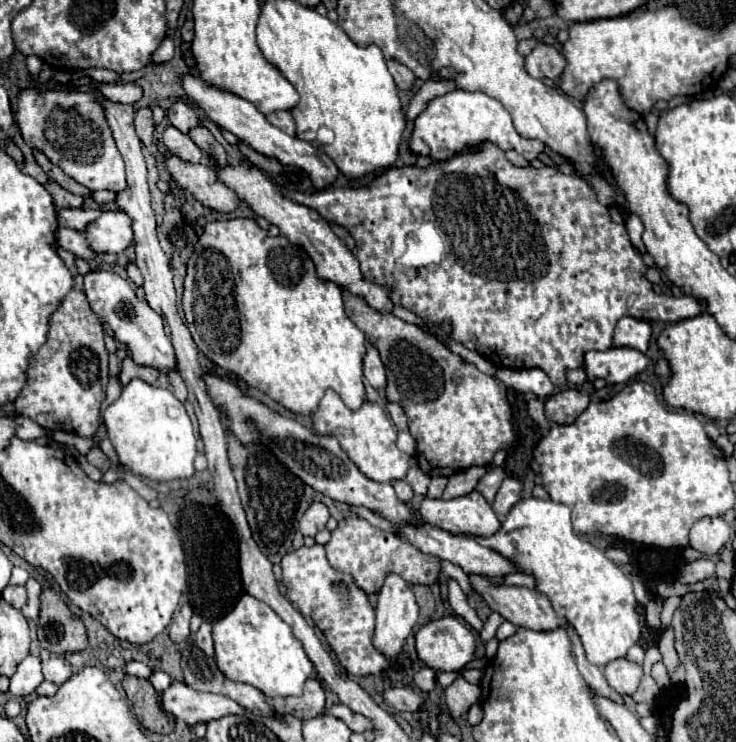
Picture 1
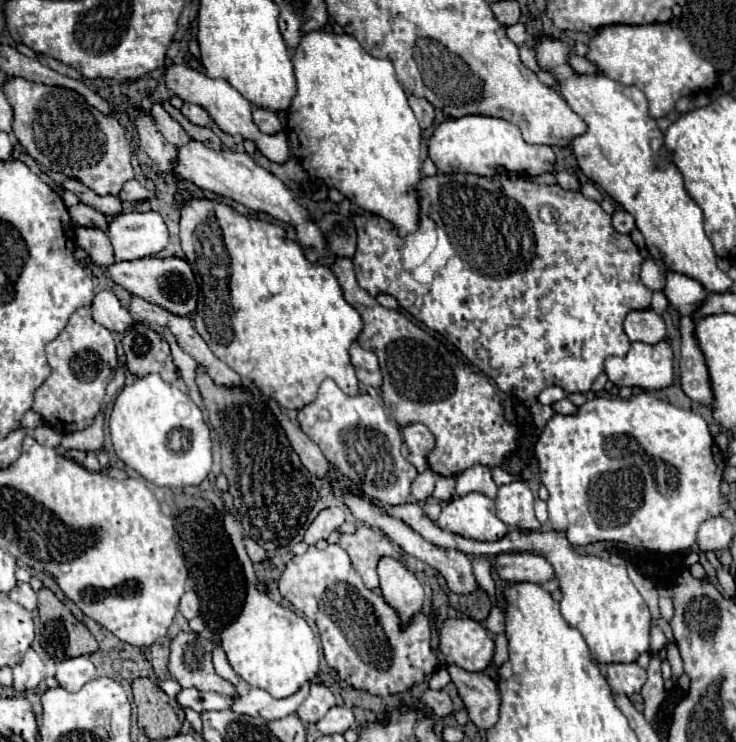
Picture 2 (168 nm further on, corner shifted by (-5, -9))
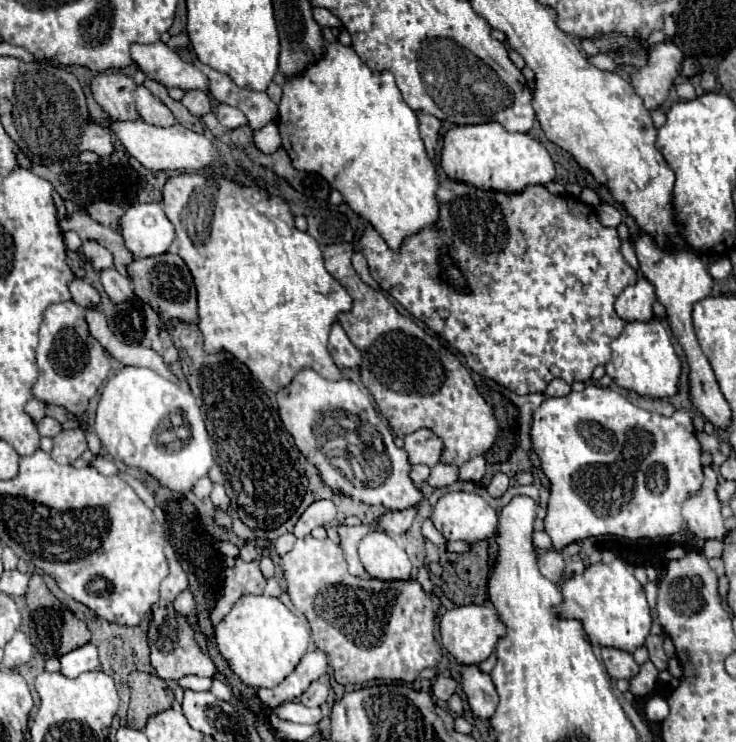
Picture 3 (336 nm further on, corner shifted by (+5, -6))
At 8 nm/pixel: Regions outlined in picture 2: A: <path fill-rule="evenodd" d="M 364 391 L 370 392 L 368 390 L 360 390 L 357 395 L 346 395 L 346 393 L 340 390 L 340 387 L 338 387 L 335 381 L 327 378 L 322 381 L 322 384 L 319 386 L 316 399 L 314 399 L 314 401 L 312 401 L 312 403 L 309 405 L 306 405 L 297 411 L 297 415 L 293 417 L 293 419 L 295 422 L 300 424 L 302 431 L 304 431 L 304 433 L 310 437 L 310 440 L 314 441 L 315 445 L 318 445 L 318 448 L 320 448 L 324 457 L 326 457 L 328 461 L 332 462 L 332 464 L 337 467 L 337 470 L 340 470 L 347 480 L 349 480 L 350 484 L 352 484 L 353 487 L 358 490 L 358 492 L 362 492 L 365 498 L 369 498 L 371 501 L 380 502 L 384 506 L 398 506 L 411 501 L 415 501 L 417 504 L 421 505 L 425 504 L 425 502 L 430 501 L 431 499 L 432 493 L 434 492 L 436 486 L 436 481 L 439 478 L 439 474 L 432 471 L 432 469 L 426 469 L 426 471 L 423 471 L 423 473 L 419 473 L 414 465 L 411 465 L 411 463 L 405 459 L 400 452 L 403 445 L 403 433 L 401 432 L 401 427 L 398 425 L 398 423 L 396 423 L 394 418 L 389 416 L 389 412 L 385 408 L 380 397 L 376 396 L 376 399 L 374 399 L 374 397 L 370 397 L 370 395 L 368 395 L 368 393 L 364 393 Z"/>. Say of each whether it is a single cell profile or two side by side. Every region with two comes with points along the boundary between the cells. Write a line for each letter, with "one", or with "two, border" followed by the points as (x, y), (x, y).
A: two, border (418, 471), (410, 483), (410, 497), (412, 500)

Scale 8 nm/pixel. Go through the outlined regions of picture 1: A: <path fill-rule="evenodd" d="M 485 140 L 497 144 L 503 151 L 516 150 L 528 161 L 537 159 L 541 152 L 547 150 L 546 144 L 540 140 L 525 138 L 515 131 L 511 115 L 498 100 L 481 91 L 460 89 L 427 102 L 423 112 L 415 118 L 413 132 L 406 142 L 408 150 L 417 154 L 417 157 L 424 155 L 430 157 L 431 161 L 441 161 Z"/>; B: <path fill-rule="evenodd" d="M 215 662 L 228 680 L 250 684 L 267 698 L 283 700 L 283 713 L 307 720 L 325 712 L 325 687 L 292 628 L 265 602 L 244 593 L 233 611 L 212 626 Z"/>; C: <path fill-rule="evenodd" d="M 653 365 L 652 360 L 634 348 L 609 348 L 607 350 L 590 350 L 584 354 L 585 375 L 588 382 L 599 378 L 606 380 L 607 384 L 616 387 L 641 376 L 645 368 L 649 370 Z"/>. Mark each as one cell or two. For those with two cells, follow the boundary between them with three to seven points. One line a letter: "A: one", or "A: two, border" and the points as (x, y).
A: one
B: two, border (314, 676), (312, 675), (304, 683), (300, 695), (289, 695), (282, 699)
C: one

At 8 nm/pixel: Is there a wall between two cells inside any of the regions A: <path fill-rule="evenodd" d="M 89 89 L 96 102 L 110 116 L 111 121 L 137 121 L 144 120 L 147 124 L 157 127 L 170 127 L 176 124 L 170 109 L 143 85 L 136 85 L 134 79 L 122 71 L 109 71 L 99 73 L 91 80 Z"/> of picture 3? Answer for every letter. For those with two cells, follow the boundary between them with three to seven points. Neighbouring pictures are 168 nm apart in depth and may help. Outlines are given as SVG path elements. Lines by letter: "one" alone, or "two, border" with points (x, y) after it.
A: two, border (137, 85), (134, 91), (134, 106), (141, 118)

